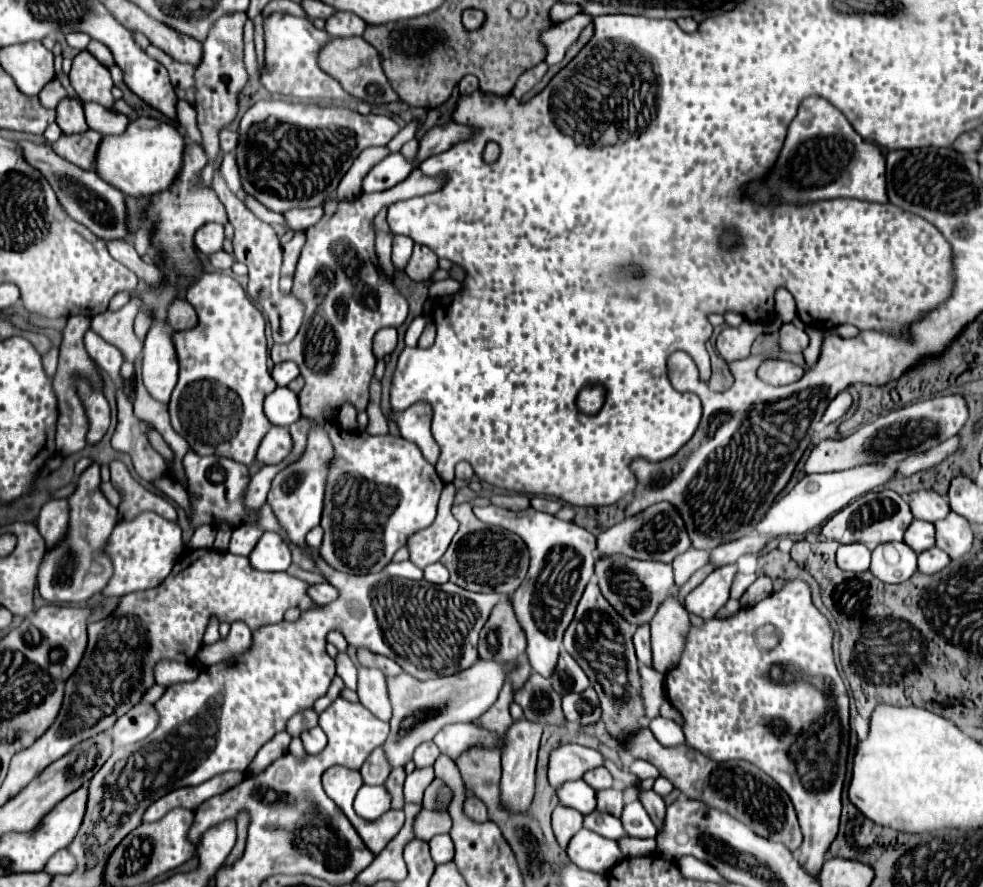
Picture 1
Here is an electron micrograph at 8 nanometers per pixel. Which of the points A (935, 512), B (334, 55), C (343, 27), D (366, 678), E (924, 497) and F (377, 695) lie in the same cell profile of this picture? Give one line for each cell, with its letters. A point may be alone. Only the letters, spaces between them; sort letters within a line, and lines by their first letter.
A E
B
C
D F

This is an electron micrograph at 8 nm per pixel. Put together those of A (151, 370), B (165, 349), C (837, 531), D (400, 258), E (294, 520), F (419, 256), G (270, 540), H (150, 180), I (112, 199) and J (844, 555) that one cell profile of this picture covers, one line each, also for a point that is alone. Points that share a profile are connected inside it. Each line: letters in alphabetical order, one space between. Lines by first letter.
A B
C
D
E
F
G
H
I
J

